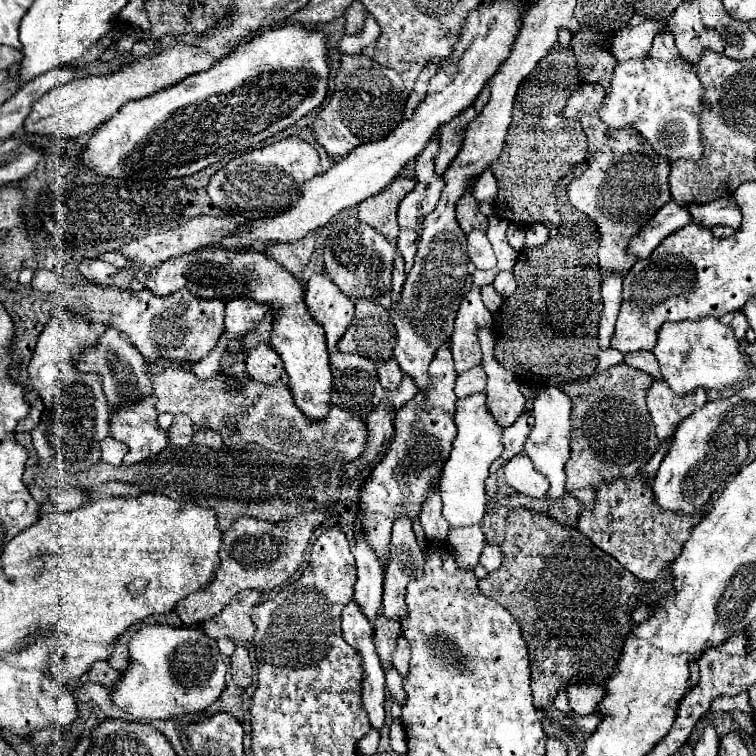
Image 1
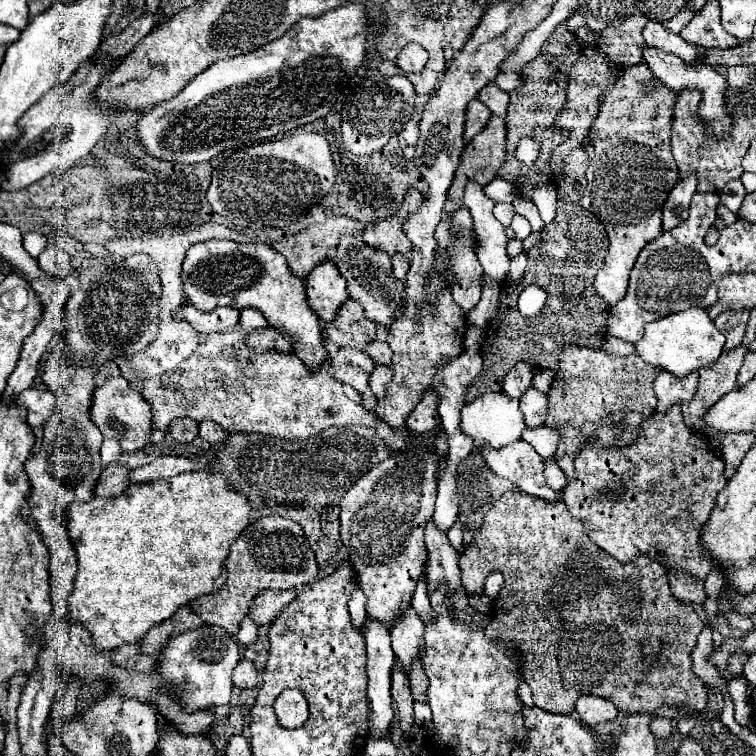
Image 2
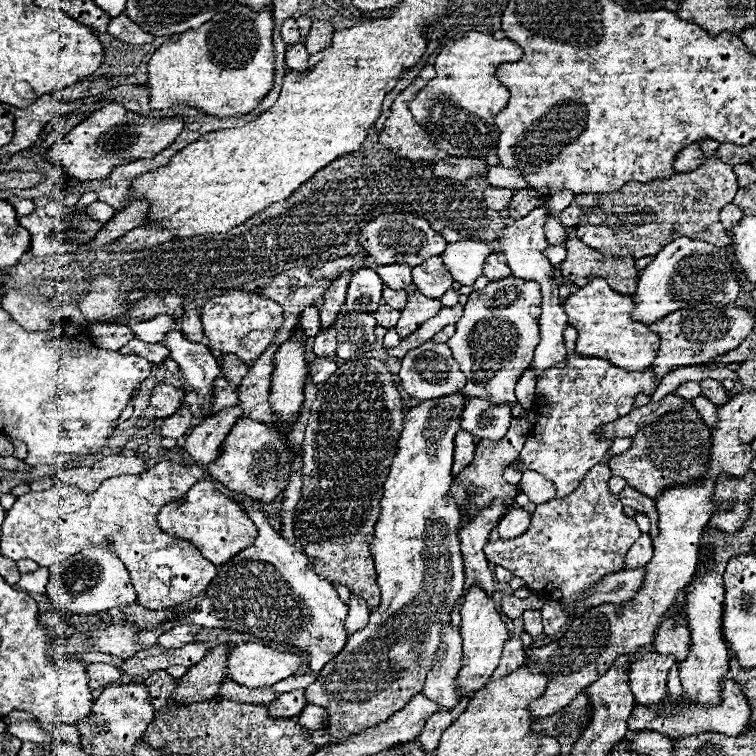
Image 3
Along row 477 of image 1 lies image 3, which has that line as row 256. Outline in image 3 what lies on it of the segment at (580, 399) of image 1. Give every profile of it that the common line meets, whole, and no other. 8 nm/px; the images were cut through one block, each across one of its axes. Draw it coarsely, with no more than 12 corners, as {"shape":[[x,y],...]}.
{"shape":[[570,234],[560,272],[582,288],[604,278],[634,294],[640,270],[632,256],[600,254]]}

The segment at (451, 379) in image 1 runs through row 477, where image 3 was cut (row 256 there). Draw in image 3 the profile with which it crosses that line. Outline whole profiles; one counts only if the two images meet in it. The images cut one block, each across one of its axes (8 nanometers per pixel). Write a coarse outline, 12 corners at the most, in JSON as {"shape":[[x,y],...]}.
{"shape":[[406,212],[376,216],[360,232],[360,256],[418,266],[446,240]]}

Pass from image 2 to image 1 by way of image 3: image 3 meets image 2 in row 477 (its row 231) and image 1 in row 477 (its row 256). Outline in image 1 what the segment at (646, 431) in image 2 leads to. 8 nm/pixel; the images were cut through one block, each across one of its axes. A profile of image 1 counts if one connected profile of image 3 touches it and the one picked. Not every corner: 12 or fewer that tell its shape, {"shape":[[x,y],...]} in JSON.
{"shape":[[640,474],[600,488],[578,530],[658,580],[696,516],[664,512]]}

